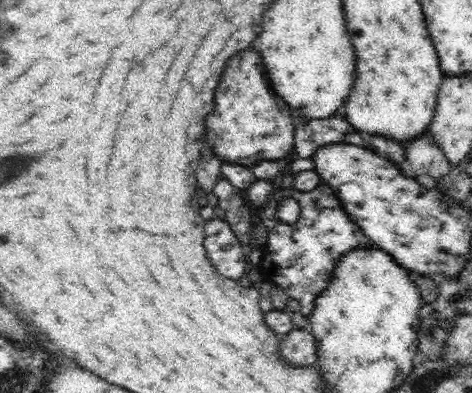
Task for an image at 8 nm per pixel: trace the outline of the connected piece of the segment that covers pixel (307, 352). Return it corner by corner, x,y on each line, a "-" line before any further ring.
300,325
292,329
288,337
281,340
280,353
286,363
294,367
304,367
304,365
314,365
318,361
316,339
309,332

